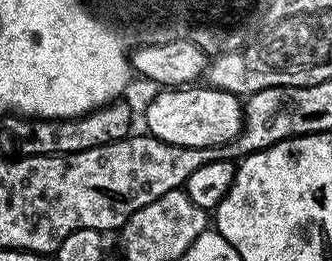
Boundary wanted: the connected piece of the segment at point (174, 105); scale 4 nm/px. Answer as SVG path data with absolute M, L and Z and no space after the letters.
M186 86L161 90L145 108L148 135L175 146L220 148L233 143L245 121L242 97L208 86Z

